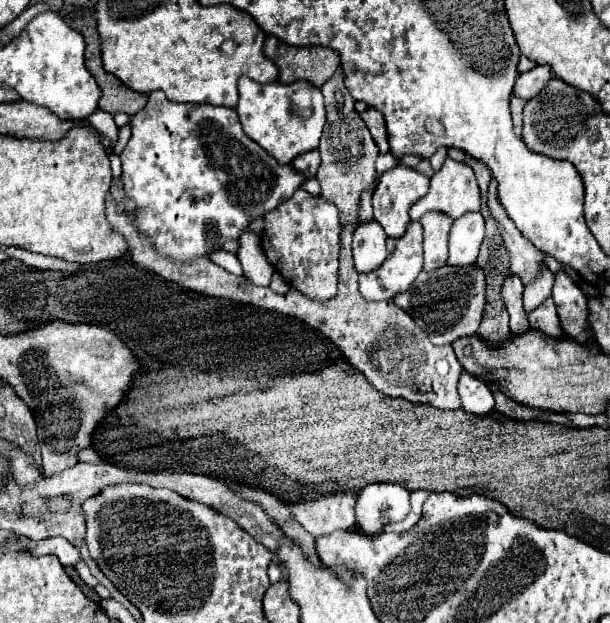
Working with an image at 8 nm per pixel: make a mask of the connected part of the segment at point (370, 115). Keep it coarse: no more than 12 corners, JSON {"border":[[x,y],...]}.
{"border":[[367,103],[355,109],[367,123],[379,151],[389,151],[385,119]]}

